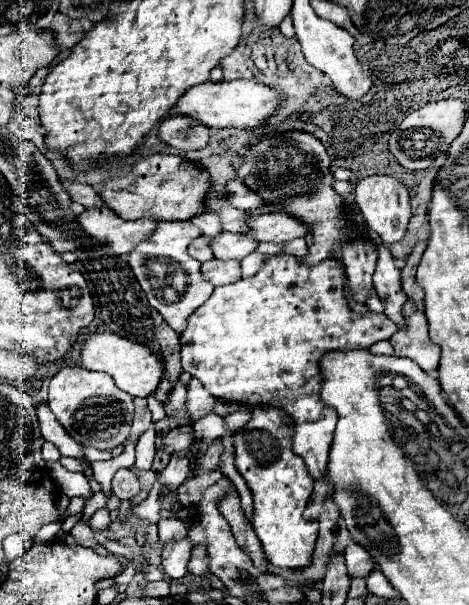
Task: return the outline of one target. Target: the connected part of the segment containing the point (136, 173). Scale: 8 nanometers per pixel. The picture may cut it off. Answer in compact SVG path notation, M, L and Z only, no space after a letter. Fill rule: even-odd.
M165 154L141 158L131 168L131 172L121 176L117 182L125 186L125 192L101 192L101 198L113 212L117 212L117 216L121 216L125 220L153 218L153 220L183 220L185 222L185 220L191 220L193 216L205 212L205 200L211 192L211 176L203 168L199 168L197 164L193 164L189 160L183 160L181 156L165 156Z

